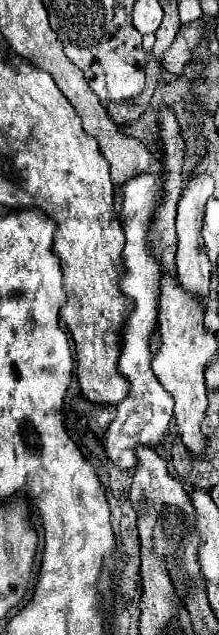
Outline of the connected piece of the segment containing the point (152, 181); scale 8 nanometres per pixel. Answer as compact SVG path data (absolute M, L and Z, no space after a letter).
M137 175L129 179L123 187L123 211L121 211L121 227L127 235L127 243L123 249L123 265L125 265L125 275L121 277L121 291L133 299L135 311L129 315L121 339L121 357L119 357L119 373L127 377L131 383L129 395L117 405L117 417L105 431L105 451L109 459L119 467L119 469L131 469L137 463L135 449L139 445L153 447L167 431L167 425L173 417L173 397L161 387L157 381L155 373L151 371L151 351L149 351L149 339L155 327L157 319L157 297L159 297L159 267L157 259L149 255L149 245L147 245L147 233L149 233L149 223L153 219L155 207L161 203L163 197L163 175Z

